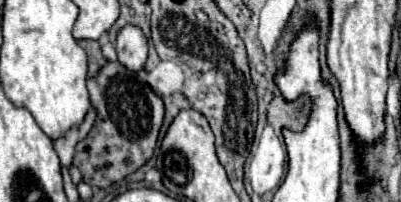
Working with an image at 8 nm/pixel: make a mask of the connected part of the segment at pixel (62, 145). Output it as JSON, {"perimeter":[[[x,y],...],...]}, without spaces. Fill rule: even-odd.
{"perimeter":[[[91,108],[89,114],[85,116],[85,122],[83,122],[77,130],[69,130],[63,138],[55,140],[55,150],[57,150],[57,156],[59,156],[59,160],[61,160],[63,166],[71,168],[73,148],[75,148],[75,144],[77,144],[79,140],[83,140],[83,138],[87,136],[87,132],[89,132],[89,128],[95,124],[95,120],[97,120],[97,112],[95,112],[95,108]]]}

